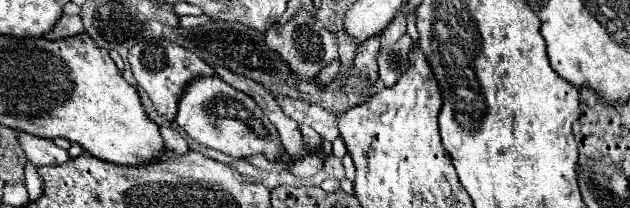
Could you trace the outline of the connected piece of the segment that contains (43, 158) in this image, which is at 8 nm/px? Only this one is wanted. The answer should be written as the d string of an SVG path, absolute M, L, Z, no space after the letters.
M18 132L18 134L20 134L20 144L34 166L60 166L70 160L70 154L58 148L52 140L38 138L26 132Z

